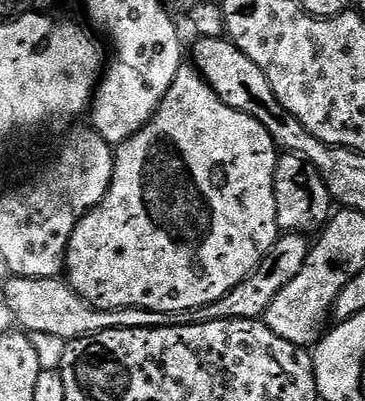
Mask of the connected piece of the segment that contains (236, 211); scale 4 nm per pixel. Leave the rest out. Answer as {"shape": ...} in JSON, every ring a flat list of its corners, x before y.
{"shape":[[183,63,179,68,168,94,154,111,154,117,144,125,132,138,117,145,114,154,114,173,112,182,108,186,108,194,94,208,86,213,86,217,79,222,76,230,72,230,72,238,68,242,64,276,71,290,80,298,86,300,91,308,146,308,149,312,195,312,209,304,215,304,228,290,240,286,246,276,251,276,258,269,260,262,272,250,277,242,280,229,276,218,276,194,274,193,274,175,280,152,274,140,248,114,240,110,232,110,232,106,225,104,208,86,206,79,198,73,193,63]]}

